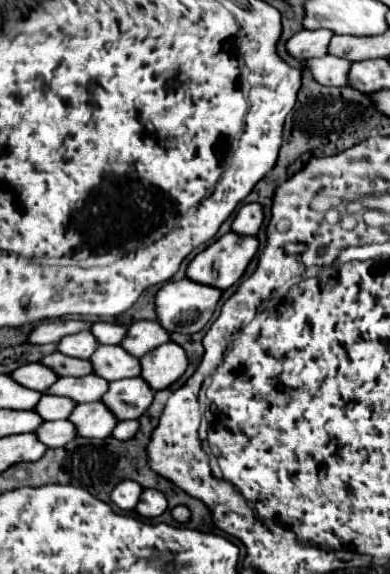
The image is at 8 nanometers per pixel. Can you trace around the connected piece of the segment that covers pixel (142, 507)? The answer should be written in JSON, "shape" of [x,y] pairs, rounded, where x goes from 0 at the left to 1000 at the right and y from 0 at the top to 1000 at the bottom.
{"shape":[[[367,855],[362,869],[346,883],[346,894],[367,904],[392,904],[408,901],[428,887],[428,869],[408,855]]]}

